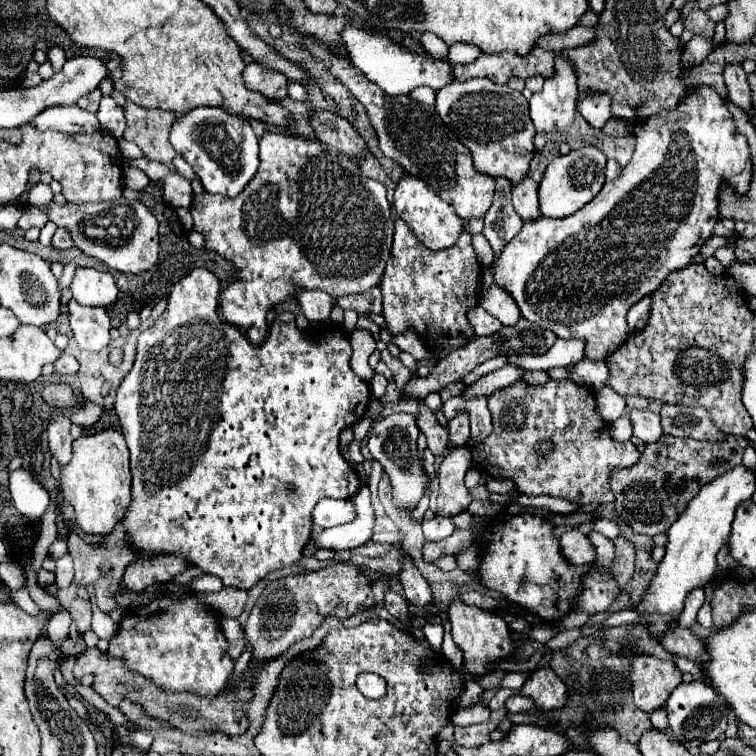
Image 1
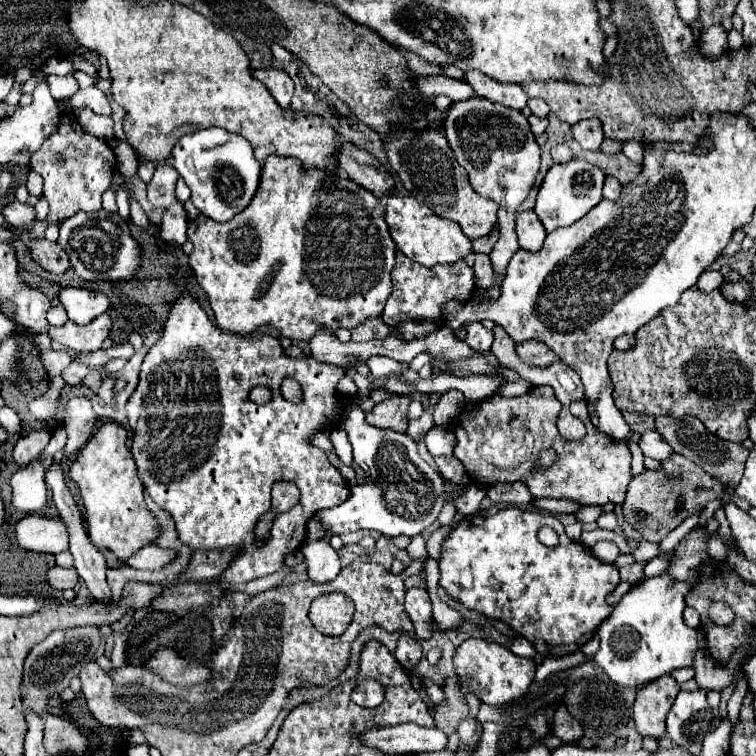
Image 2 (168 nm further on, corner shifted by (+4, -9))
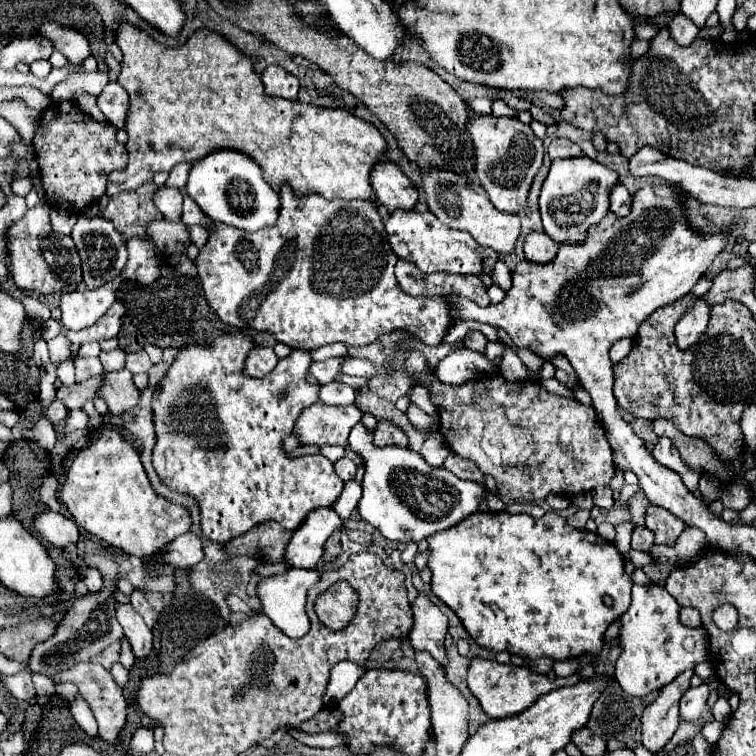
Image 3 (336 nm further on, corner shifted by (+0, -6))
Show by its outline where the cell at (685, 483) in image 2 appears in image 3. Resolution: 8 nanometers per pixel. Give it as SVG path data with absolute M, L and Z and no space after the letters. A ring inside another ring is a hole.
M658 506L648 508L646 526L654 532L656 544L664 544L664 546L674 546L678 536L686 528L686 524L680 518L676 518L674 514L670 514L668 510L658 508Z

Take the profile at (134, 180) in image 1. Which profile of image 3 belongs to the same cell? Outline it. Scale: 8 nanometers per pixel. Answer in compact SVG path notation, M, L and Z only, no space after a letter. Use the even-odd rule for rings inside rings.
M154 220L148 224L146 234L154 240L154 244L166 254L182 254L192 244L190 230L182 222Z

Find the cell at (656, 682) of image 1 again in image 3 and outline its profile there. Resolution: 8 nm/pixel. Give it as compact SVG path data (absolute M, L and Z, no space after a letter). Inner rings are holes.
M694 670L680 672L668 686L660 690L660 696L650 706L646 706L642 714L642 744L646 750L662 750L674 736L680 724L678 704L684 696L684 690L690 688L692 674Z

